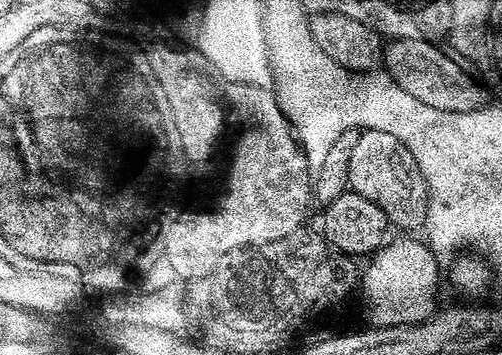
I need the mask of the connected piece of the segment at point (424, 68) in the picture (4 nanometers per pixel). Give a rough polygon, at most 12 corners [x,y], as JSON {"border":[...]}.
{"border":[[425,40],[386,43],[382,65],[409,96],[473,112],[484,87]]}

